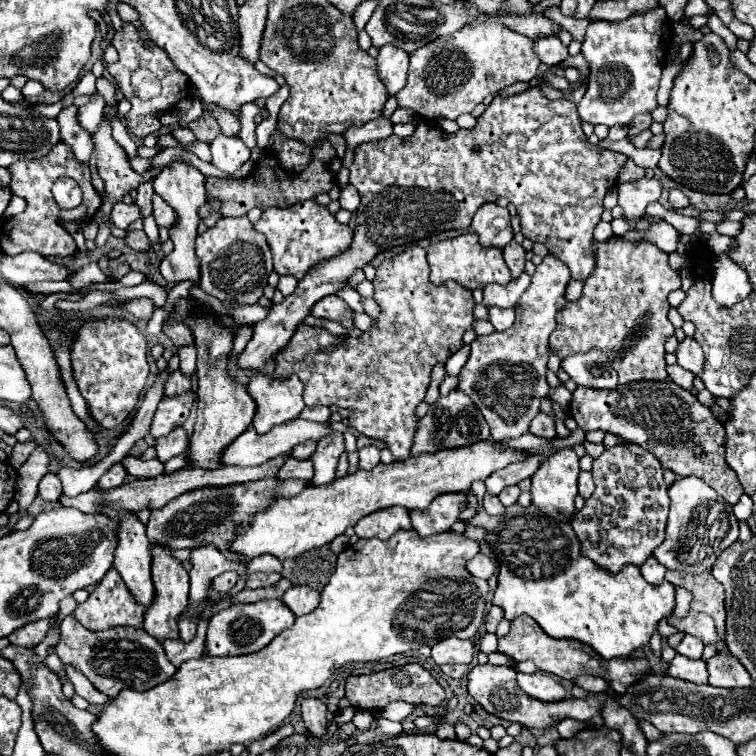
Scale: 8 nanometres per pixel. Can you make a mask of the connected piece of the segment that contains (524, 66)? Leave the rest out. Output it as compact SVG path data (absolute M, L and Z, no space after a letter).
M497 20L467 24L455 34L441 36L411 52L407 84L395 98L401 108L409 108L425 120L433 120L437 116L455 120L459 114L471 112L475 104L483 102L489 94L515 82L529 82L537 76L539 64L531 38Z

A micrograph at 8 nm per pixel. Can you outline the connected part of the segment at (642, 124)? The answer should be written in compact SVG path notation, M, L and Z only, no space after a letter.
M650 113L637 114L628 126L628 138L635 136L645 129L649 129L652 124Z

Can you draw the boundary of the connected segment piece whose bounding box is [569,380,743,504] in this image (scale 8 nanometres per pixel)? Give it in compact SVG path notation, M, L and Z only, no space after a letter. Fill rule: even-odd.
M671 380L663 382L629 382L613 390L587 390L577 388L569 404L569 416L585 430L605 430L621 436L625 442L639 444L657 456L663 468L673 470L677 476L697 476L707 482L729 504L737 504L743 486L725 462L725 426L713 412L703 406L695 394L677 386ZM699 446L701 454L695 456L693 448Z

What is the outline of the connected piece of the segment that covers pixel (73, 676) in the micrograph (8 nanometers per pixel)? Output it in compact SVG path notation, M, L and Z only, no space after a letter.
M65 666L65 674L67 674L69 682L75 686L75 694L79 694L81 698L85 698L89 704L105 704L109 700L75 666Z

